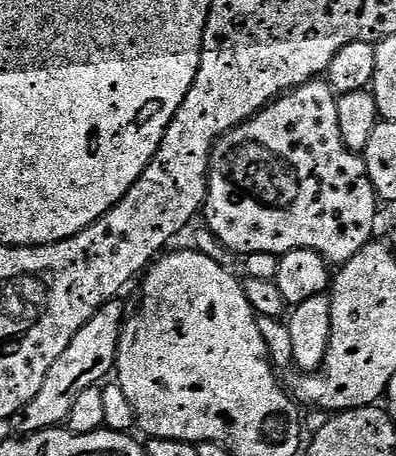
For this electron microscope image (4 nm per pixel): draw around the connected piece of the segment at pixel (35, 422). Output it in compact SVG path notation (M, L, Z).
M117 299L106 303L77 332L75 339L71 339L67 351L63 351L61 358L53 364L39 395L21 410L19 422L21 421L22 430L20 432L22 434L28 435L38 433L41 429L55 429L64 426L71 415L71 407L75 407L75 399L79 399L79 395L83 395L83 391L100 386L106 380L104 377L108 373L110 376L116 370L123 322L127 317L127 313L121 310L121 303Z

